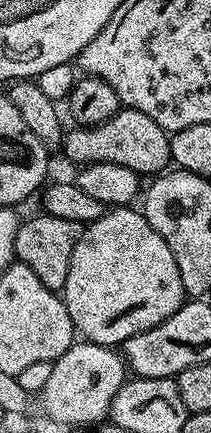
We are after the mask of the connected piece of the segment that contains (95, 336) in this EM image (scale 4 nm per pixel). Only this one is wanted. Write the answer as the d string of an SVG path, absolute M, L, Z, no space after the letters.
M129 205L109 209L94 223L88 224L75 245L75 253L71 253L71 269L67 269L63 298L76 334L82 340L104 347L116 348L125 343L127 337L135 337L135 333L143 333L159 325L171 317L171 313L178 311L187 299L179 277L179 265L175 265L175 257L171 257L167 241L151 229L140 210L133 209Z

